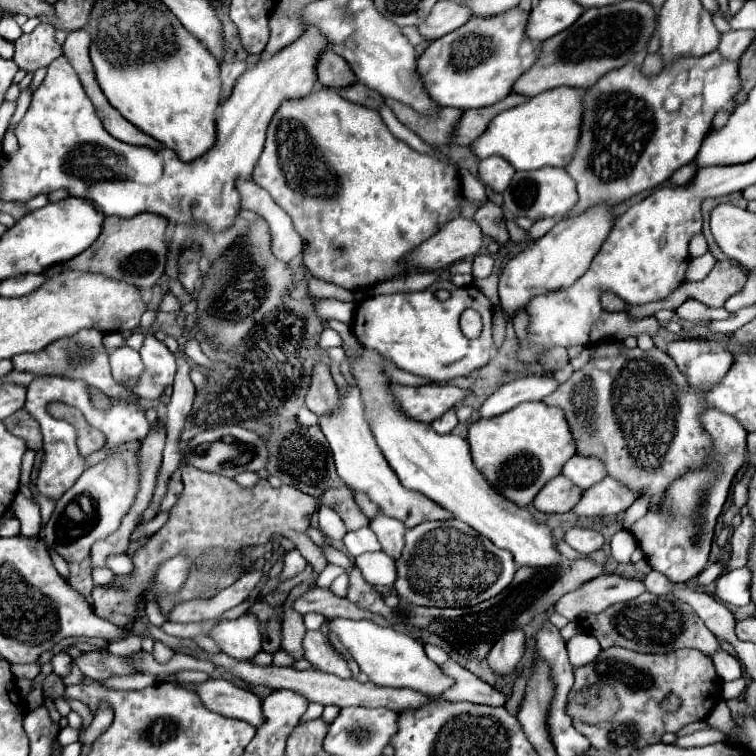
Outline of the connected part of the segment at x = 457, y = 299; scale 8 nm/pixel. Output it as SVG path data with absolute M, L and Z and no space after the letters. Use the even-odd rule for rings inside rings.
M439 279L423 291L377 295L359 301L353 331L363 345L379 351L399 369L431 381L449 381L453 377L469 375L489 361L493 345L491 319L491 301L475 285L455 287L451 281ZM437 289L447 289L451 297L447 301L439 301L433 295ZM469 307L479 311L483 319L483 331L477 339L467 339L459 329L459 315Z

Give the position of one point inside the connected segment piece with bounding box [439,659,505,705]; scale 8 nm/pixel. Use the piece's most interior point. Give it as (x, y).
(468, 687)

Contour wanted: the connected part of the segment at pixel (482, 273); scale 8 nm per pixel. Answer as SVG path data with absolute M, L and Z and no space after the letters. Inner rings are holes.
M475 255L475 259L473 259L473 271L471 271L471 275L475 277L475 279L483 279L483 277L489 277L491 275L491 269L493 269L493 259L491 259L491 255Z

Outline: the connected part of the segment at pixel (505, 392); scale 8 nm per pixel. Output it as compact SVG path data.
M551 375L543 377L523 377L515 379L507 385L501 385L479 409L479 419L491 419L509 409L517 407L523 401L543 401L543 397L551 395L557 389L557 381Z

